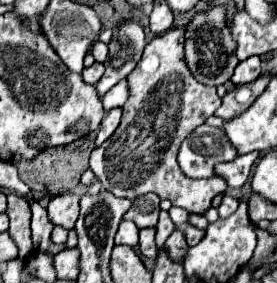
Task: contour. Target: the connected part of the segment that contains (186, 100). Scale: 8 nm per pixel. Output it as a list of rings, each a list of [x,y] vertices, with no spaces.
[[[172,28],[150,40],[142,60],[128,76],[128,84],[130,98],[122,108],[122,122],[104,144],[92,150],[90,170],[114,196],[136,198],[154,192],[174,206],[204,214],[214,196],[226,192],[228,184],[224,184],[224,178],[192,180],[184,176],[176,162],[176,150],[196,126],[218,110],[222,100],[216,88],[196,82],[184,64],[184,28]]]

